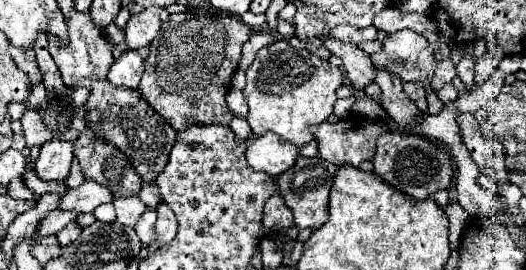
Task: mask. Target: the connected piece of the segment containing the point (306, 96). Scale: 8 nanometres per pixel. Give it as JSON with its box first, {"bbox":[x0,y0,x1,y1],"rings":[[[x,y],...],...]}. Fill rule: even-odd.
{"bbox":[243,39,343,147],"rings":[[[277,39],[271,45],[257,51],[253,63],[247,69],[247,85],[243,89],[245,101],[249,105],[247,123],[255,135],[263,135],[267,131],[273,131],[281,139],[293,143],[295,147],[301,147],[301,145],[313,141],[309,127],[327,121],[329,115],[333,113],[333,105],[337,101],[335,91],[341,85],[343,85],[343,73],[337,67],[331,67],[327,61],[313,55],[303,43],[293,43],[289,39]]]}

